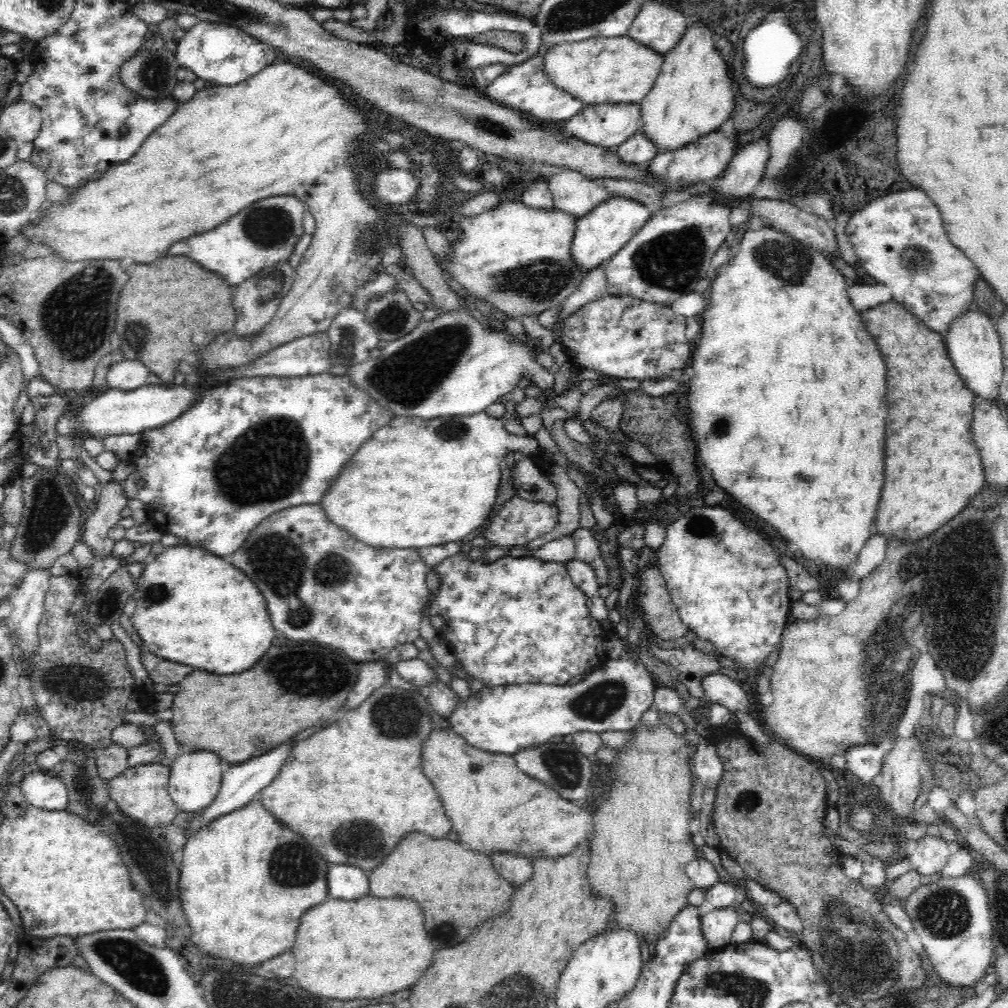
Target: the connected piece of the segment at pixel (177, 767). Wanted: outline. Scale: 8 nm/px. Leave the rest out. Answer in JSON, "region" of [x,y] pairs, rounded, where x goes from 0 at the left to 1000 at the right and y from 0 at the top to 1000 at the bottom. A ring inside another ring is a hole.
{"region":[[[185,746],[173,754],[168,760],[169,772],[166,778],[166,785],[181,806],[196,806],[210,798],[214,793],[220,775],[219,754],[212,746]]]}

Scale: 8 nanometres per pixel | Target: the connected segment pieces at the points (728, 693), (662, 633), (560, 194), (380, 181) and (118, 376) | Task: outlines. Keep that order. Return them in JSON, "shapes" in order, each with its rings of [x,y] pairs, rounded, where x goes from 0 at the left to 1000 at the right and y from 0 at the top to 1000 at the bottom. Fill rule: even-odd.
{"shapes":[[[[706,668],[697,673],[695,677],[695,682],[697,688],[701,694],[703,694],[706,698],[716,698],[716,700],[720,700],[722,704],[727,708],[730,704],[736,704],[741,706],[742,699],[748,700],[746,696],[742,696],[742,691],[740,690],[740,687],[734,682],[734,677],[731,672],[722,672],[722,670],[718,670],[716,668]]],[[[653,565],[638,567],[633,584],[640,615],[650,630],[657,635],[681,631],[684,625],[675,615],[656,567]]],[[[559,170],[542,178],[550,197],[550,205],[571,217],[607,196],[607,191],[595,181],[581,178],[573,170]]],[[[379,169],[371,175],[371,194],[381,204],[406,200],[415,188],[415,178],[405,169]]],[[[123,356],[109,364],[105,381],[107,385],[129,388],[147,380],[147,370],[147,364],[142,359]]]]}

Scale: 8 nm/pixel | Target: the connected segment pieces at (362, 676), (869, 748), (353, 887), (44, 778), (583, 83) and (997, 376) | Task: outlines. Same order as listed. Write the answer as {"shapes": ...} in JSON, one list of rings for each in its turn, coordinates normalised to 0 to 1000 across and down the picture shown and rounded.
{"shapes":[[[[380,656],[377,659],[365,657],[357,661],[355,677],[349,685],[349,688],[343,694],[343,702],[353,702],[357,700],[372,685],[383,679],[384,663]]],[[[855,738],[844,742],[837,749],[841,764],[849,768],[853,776],[866,776],[873,768],[879,750],[875,742],[867,738]]],[[[341,857],[325,859],[324,880],[326,891],[335,893],[353,893],[367,885],[363,865]]],[[[43,766],[25,768],[20,778],[25,794],[36,804],[64,804],[66,802],[66,782],[56,770]]],[[[621,36],[585,37],[575,42],[558,42],[545,48],[539,61],[540,70],[554,87],[574,97],[580,104],[634,103],[645,91],[655,73],[658,58],[645,48]]],[[[964,303],[958,310],[952,310],[942,323],[936,330],[936,339],[938,337],[940,353],[946,359],[954,379],[976,397],[990,397],[992,381],[995,373],[995,351],[993,337],[990,333],[988,320],[976,312],[969,304]]]]}

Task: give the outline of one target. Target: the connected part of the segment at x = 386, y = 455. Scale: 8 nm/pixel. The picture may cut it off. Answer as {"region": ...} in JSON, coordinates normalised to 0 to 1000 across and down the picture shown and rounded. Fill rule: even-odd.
{"region":[[[481,407],[469,412],[438,413],[438,415],[429,417],[419,417],[415,414],[398,415],[391,413],[385,423],[377,425],[365,438],[359,440],[359,444],[351,450],[349,458],[341,462],[339,470],[333,474],[333,478],[327,482],[325,490],[316,499],[321,504],[321,508],[323,508],[323,512],[325,512],[327,518],[335,520],[337,524],[345,526],[347,531],[371,544],[408,544],[415,546],[419,543],[442,540],[442,538],[455,539],[454,536],[458,536],[460,532],[464,532],[466,528],[470,528],[472,524],[476,524],[478,522],[478,516],[482,516],[482,512],[486,510],[486,504],[492,498],[494,480],[496,480],[496,468],[498,468],[496,458],[502,454],[502,450],[506,446],[508,448],[527,448],[530,443],[533,443],[533,438],[530,434],[504,430],[500,424],[500,418],[484,413]]]}

